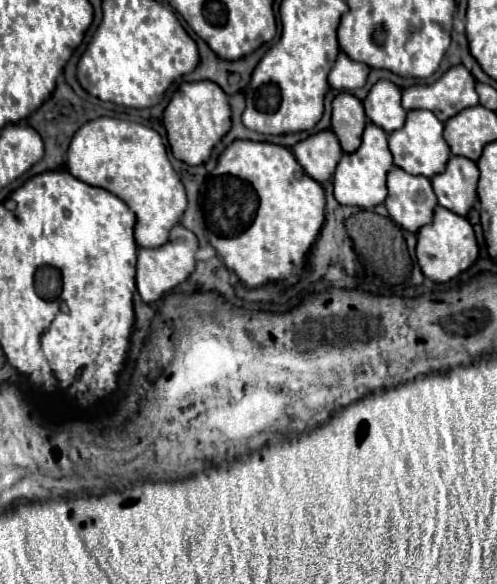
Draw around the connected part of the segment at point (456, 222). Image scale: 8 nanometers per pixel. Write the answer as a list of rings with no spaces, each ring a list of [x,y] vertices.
[[[436,207],[434,211],[434,221],[424,225],[418,233],[418,245],[416,245],[416,257],[422,273],[436,281],[436,283],[446,283],[466,271],[476,259],[478,259],[478,243],[472,225],[468,223],[466,217],[460,217],[444,207]]]

